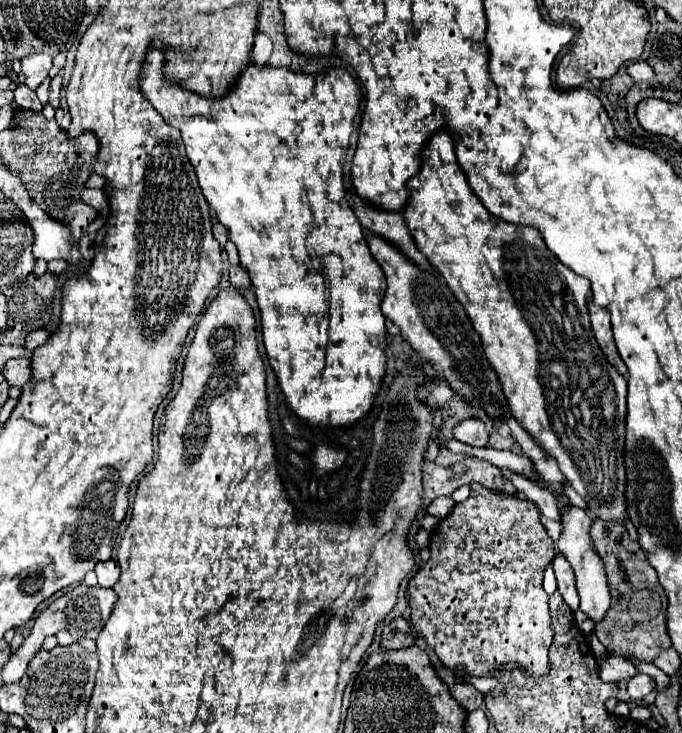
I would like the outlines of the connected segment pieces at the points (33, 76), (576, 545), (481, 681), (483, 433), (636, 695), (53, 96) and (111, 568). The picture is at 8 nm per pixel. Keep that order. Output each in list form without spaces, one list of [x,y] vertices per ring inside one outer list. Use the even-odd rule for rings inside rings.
[[[30,54],[22,58],[22,74],[24,82],[30,90],[36,90],[40,82],[48,76],[48,70],[52,68],[52,56],[48,54]]]
[[[572,506],[570,510],[562,512],[562,536],[556,542],[556,550],[560,554],[564,554],[564,558],[570,562],[570,566],[574,568],[576,574],[576,588],[580,594],[580,610],[594,622],[602,622],[602,618],[606,616],[606,610],[610,608],[610,594],[608,594],[608,584],[606,584],[606,572],[602,566],[602,560],[598,558],[598,554],[592,548],[592,540],[588,536],[588,528],[590,528],[592,520],[586,516],[584,510]]]
[[[462,674],[461,679],[465,683],[474,686],[477,690],[479,690],[482,693],[487,693],[493,690],[498,683],[497,679],[492,677],[478,678],[478,677],[468,676],[468,674]]]
[[[470,418],[470,420],[460,422],[454,428],[454,438],[464,442],[464,444],[470,444],[470,446],[486,446],[488,440],[490,440],[490,434],[488,434],[482,420]]]
[[[638,672],[638,674],[628,682],[628,694],[630,694],[632,700],[642,700],[642,696],[650,694],[650,692],[654,690],[654,686],[656,686],[656,682],[654,682],[652,676]]]
[[[57,75],[51,80],[49,90],[49,102],[52,104],[54,109],[58,109],[60,106],[60,91],[62,88],[62,75]]]
[[[116,560],[98,562],[96,574],[98,574],[98,584],[102,588],[112,588],[118,582],[118,578],[120,578],[120,566],[118,566]]]

